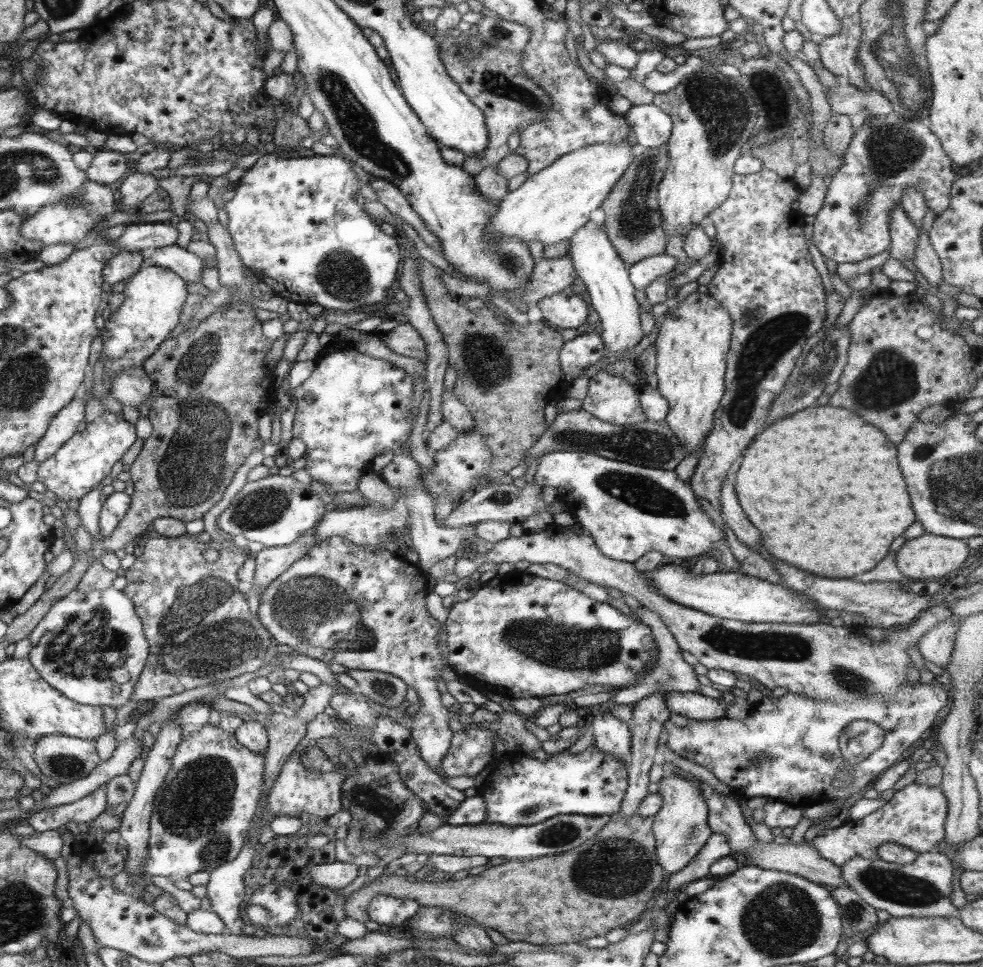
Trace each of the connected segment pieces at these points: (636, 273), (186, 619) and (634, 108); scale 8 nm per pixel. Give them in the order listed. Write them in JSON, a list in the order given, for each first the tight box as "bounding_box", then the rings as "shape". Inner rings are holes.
[{"bounding_box":[629,252,677,290],"shape":[[[664,252],[656,256],[643,258],[640,262],[629,265],[629,277],[635,286],[635,290],[645,290],[656,278],[670,273],[677,265],[676,261],[674,257],[666,255]]]},{"bounding_box":[121,536,272,701],"shape":[[[150,536],[144,541],[144,552],[134,565],[126,572],[121,572],[128,580],[124,594],[135,603],[135,610],[143,619],[148,642],[151,643],[151,654],[147,657],[147,665],[140,673],[131,700],[158,701],[165,696],[180,694],[184,690],[211,684],[216,679],[225,680],[246,672],[257,671],[265,666],[272,644],[271,633],[267,630],[258,614],[250,611],[244,593],[238,589],[238,569],[244,564],[246,551],[235,546],[235,551],[218,550],[218,560],[204,560],[203,552],[206,544],[195,539],[168,538]]]},{"bounding_box":[624,103,673,149],"shape":[[[653,103],[632,105],[624,117],[632,127],[639,149],[658,148],[669,140],[673,130],[670,115]]]}]

